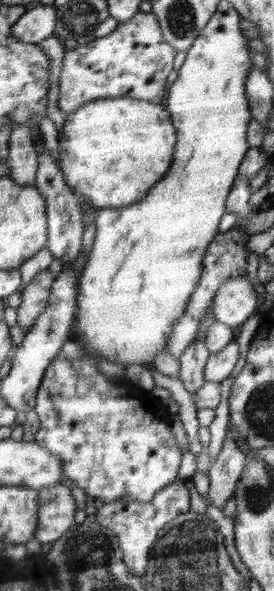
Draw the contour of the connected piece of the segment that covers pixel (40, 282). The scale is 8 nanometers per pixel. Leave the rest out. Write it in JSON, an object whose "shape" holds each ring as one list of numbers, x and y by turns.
{"shape":[[42,270,22,291,22,304,17,309,18,323,25,334,34,325,36,318,42,315,54,280,50,270]]}

